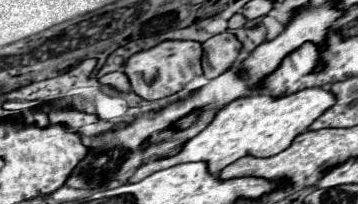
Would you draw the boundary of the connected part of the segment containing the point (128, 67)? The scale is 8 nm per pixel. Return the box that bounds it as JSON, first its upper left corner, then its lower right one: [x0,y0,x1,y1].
[125,41,203,101]

